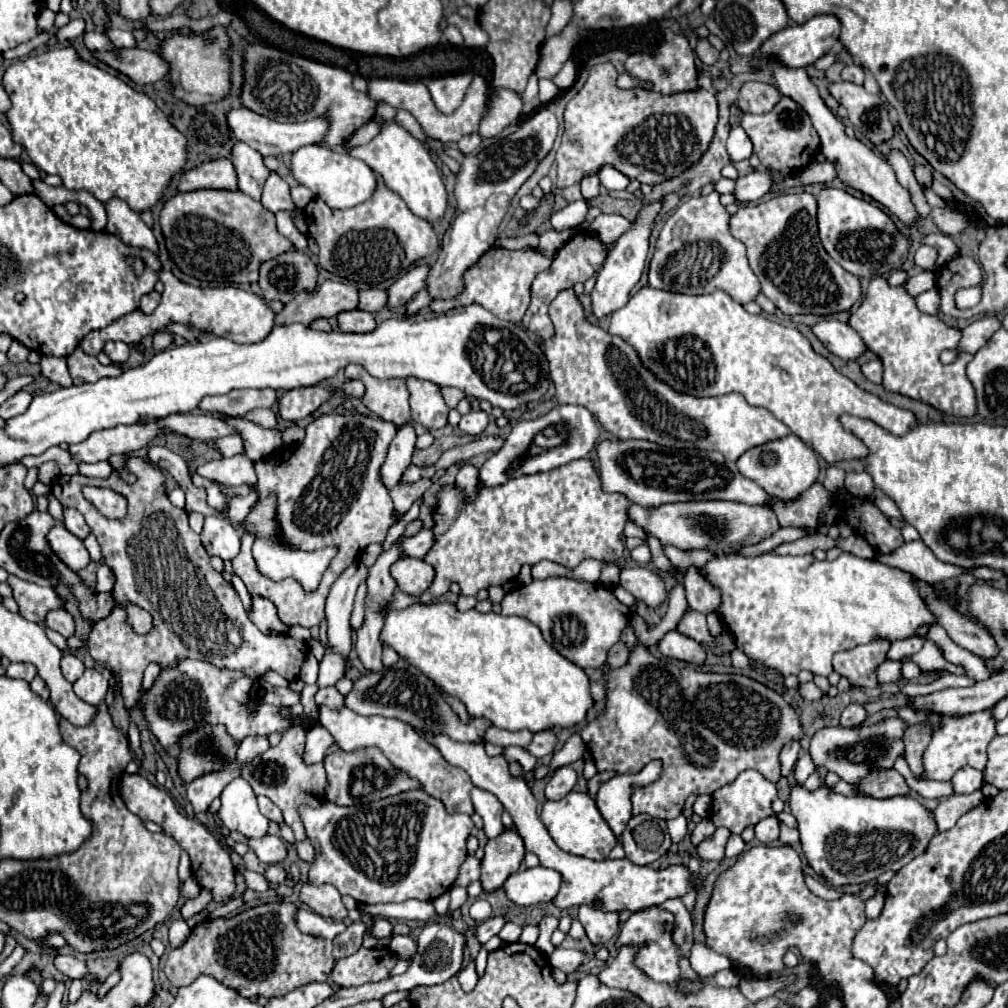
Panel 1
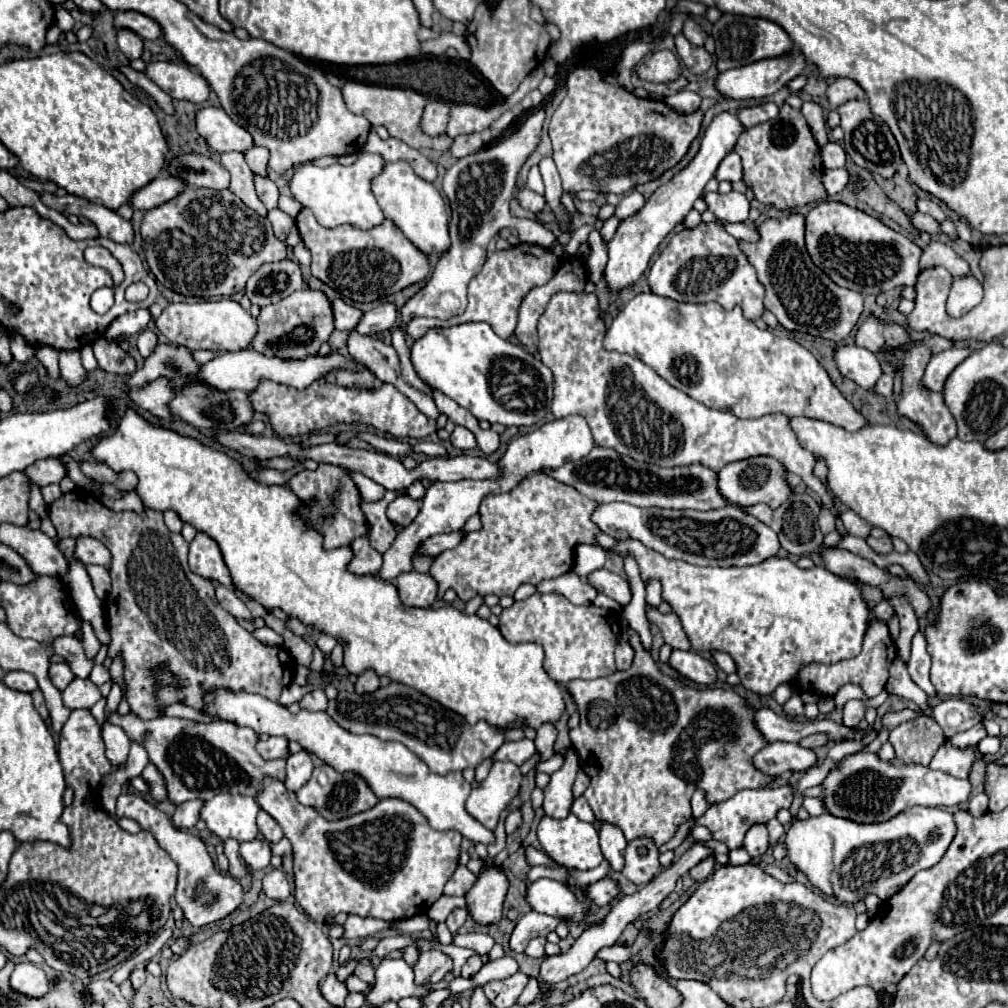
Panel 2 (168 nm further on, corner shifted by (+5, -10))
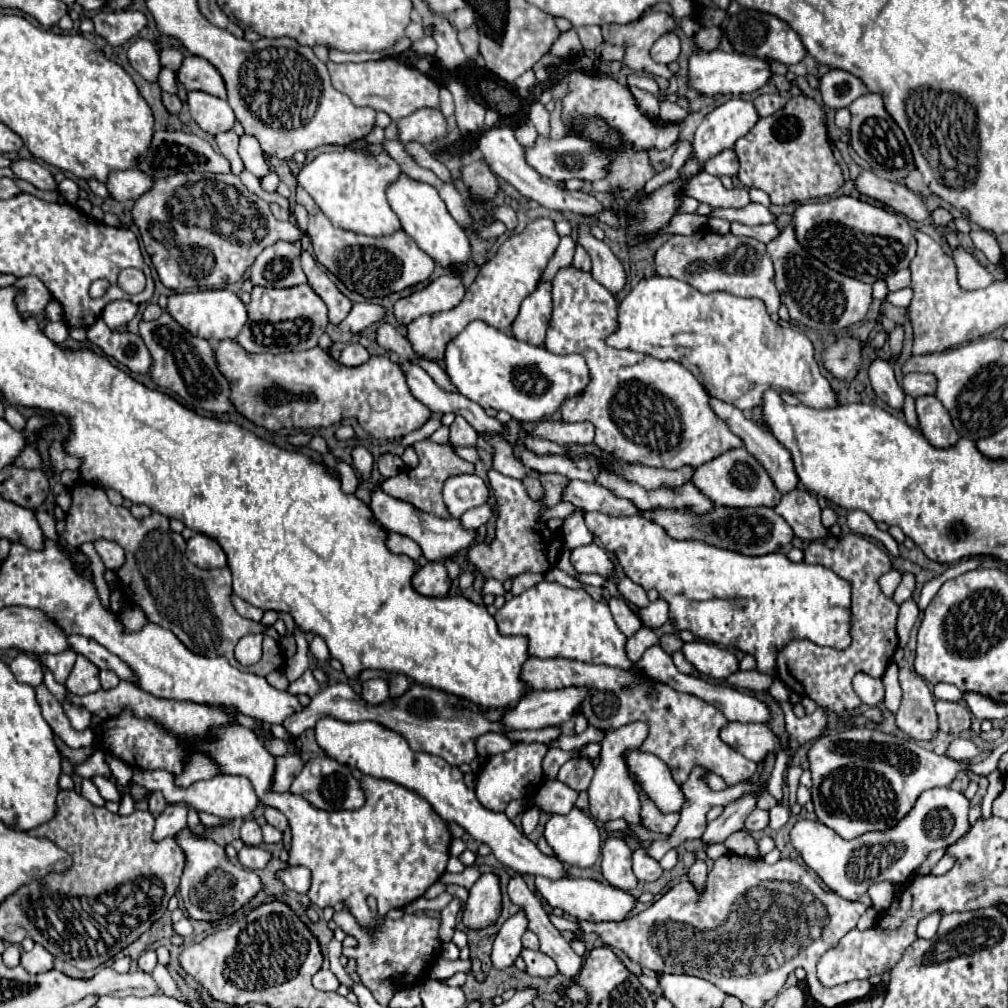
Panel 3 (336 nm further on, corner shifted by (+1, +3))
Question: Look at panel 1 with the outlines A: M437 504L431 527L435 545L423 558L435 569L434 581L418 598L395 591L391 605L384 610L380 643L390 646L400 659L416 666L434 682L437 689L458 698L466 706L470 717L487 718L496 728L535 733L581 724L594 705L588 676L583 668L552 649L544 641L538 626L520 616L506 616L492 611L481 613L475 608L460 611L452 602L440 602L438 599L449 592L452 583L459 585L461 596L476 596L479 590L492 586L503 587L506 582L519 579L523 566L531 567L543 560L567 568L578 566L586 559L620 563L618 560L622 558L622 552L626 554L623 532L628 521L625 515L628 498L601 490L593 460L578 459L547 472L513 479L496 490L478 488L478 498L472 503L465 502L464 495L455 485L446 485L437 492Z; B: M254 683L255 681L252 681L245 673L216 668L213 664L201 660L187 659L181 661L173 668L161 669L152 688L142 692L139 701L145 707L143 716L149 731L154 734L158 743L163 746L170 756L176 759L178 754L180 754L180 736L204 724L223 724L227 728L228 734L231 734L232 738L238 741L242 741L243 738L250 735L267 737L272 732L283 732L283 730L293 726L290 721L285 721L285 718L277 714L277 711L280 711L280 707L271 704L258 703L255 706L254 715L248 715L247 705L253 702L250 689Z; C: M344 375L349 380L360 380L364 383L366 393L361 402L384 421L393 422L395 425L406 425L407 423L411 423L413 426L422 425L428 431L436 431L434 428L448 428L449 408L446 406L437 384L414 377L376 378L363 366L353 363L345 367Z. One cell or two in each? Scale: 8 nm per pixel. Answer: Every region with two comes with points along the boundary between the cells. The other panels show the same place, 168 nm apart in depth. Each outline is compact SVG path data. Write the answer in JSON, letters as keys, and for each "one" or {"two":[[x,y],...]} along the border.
{"A":{"two":[[437,600],[413,602],[402,608],[390,605]]},"B":"one","C":{"two":[[403,379],[402,381],[408,394],[411,422]]}}

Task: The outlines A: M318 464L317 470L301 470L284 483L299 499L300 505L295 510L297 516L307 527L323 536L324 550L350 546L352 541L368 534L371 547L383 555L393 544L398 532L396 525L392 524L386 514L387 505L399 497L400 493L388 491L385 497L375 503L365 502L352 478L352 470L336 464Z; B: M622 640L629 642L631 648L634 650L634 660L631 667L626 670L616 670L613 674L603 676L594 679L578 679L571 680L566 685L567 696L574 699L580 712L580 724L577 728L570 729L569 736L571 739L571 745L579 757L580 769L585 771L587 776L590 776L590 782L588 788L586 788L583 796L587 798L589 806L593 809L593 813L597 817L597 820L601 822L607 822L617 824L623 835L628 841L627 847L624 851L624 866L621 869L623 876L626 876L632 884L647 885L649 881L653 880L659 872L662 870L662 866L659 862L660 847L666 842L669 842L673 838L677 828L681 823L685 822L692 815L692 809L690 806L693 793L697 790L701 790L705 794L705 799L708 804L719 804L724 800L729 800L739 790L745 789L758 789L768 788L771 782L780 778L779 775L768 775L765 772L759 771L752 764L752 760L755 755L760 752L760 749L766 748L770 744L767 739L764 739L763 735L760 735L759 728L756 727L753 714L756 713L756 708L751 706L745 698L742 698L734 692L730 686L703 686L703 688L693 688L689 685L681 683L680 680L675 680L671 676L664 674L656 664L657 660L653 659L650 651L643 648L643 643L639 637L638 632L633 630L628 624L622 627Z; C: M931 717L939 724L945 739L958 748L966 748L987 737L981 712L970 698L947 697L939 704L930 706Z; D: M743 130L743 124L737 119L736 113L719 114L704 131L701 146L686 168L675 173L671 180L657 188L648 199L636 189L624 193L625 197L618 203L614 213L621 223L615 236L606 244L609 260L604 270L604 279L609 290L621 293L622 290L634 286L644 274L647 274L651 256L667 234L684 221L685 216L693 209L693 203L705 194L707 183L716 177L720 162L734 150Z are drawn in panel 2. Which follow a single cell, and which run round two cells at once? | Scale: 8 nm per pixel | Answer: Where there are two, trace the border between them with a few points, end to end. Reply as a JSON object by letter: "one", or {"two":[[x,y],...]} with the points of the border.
{"A":{"two":[[361,499],[360,506],[369,526],[368,533]]},"B":{"two":[[628,841],[641,835],[646,835],[660,846]]},"C":{"two":[[982,723],[979,721],[965,731],[955,733],[950,739]]},"D":{"two":[[646,199],[639,209],[621,221]]}}

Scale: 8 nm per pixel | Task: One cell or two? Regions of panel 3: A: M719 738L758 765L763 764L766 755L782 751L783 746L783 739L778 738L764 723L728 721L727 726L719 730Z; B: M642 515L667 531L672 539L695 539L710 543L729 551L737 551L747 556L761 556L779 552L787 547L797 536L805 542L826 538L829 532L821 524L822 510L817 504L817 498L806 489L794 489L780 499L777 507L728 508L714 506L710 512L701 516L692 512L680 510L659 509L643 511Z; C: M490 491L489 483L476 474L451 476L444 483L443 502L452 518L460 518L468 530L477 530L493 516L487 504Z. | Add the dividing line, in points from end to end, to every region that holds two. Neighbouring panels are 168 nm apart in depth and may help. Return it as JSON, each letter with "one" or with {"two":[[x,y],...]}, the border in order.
{"A":"one","B":{"two":[[774,508],[790,526],[795,535]]},"C":{"two":[[486,503],[469,508],[459,517]]}}

